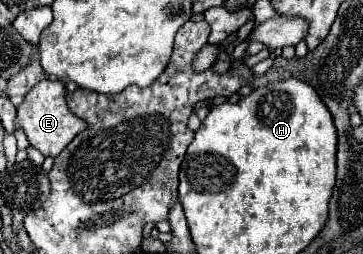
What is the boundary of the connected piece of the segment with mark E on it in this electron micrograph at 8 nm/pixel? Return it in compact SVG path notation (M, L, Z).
M43 80L37 86L33 86L33 90L29 90L29 94L17 110L17 122L25 130L29 144L45 156L57 156L73 136L85 130L85 122L81 122L81 118L71 114L71 110L67 108L65 94L67 90L61 80Z

